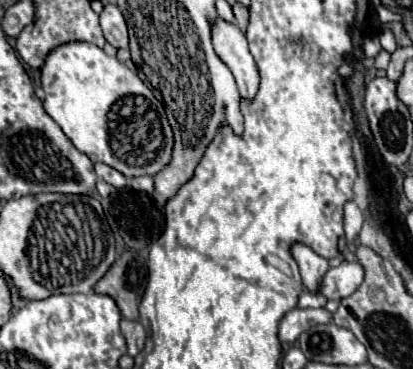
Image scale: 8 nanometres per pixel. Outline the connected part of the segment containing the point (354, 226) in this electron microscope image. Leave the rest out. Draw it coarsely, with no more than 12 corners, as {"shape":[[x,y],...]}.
{"shape":[[355,201],[345,207],[345,237],[355,243],[363,225]]}

